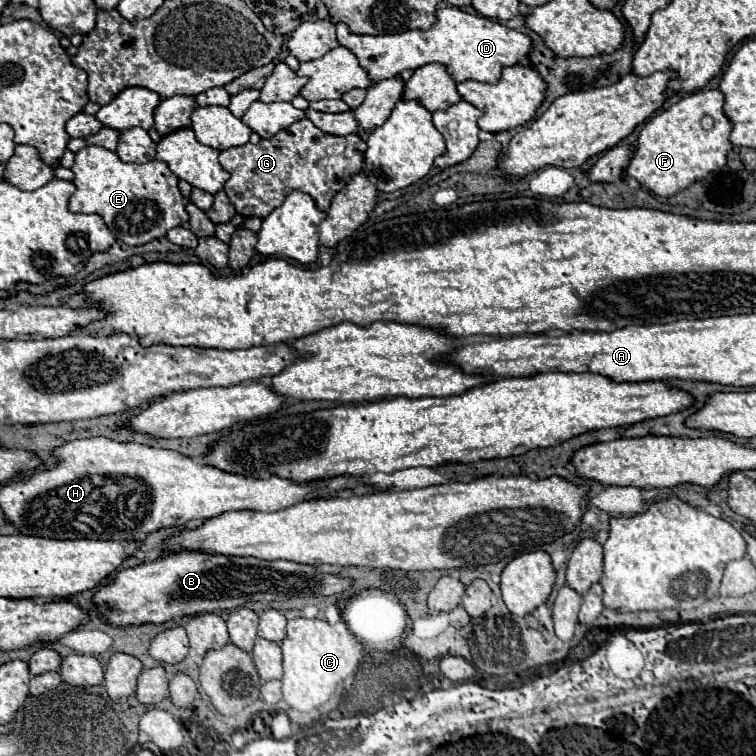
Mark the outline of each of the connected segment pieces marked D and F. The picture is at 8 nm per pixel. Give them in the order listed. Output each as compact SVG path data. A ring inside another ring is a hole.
M441 5L435 11L435 17L437 17L437 21L427 31L403 31L403 33L379 35L379 37L355 35L355 33L349 31L349 27L345 23L337 23L337 41L339 41L339 45L347 47L359 59L359 65L367 71L367 75L373 83L377 83L381 79L395 77L397 73L401 73L405 69L417 69L417 67L427 65L427 63L445 65L449 69L449 75L457 83L467 81L467 79L481 81L481 83L497 83L499 77L501 77L501 69L505 65L521 63L523 57L527 57L527 53L531 51L531 39L527 35L523 35L519 31L513 31L513 29L507 29L499 21L493 21L493 19L487 19L487 17L481 17L481 15L469 15L469 13L465 13L457 7L449 7L449 5Z
M701 89L689 93L669 109L655 113L643 125L637 137L637 147L623 173L655 195L675 195L687 189L691 183L701 181L709 173L725 167L727 153L733 147L729 133L731 121L723 113L723 93L719 89ZM705 115L713 119L713 127L709 131L701 127L701 119Z

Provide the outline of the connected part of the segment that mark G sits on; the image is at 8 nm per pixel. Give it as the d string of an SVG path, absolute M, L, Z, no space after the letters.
M301 119L293 123L293 127L279 131L273 139L261 139L259 143L245 143L239 147L231 147L219 153L219 163L223 165L225 171L229 171L229 179L225 181L223 191L227 193L229 201L237 209L239 215L243 217L267 217L273 209L277 209L285 197L291 191L303 191L311 195L319 211L327 211L331 205L331 199L337 191L341 191L349 179L363 169L363 155L365 155L365 141L359 135L345 135L345 137L335 137L327 135L321 129L317 129L309 119Z

